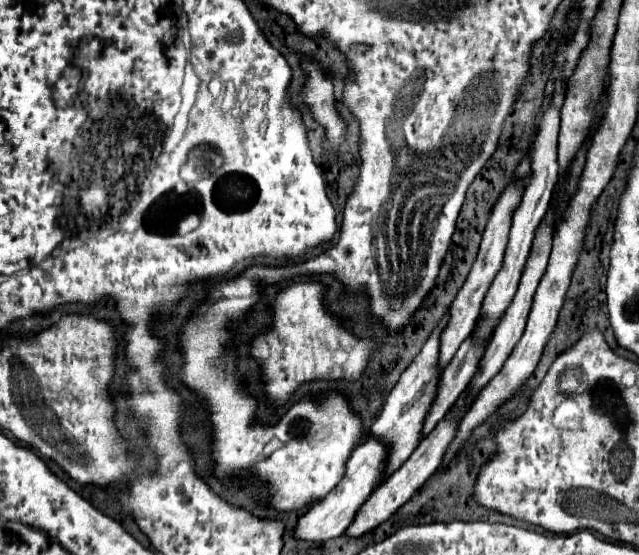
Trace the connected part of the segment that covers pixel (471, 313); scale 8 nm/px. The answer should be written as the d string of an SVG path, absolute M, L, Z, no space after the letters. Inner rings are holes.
M505 188L503 194L497 200L497 204L495 204L491 216L489 216L489 222L487 222L487 228L485 228L485 234L483 234L483 240L481 240L481 248L479 248L479 254L477 254L477 260L475 260L475 264L473 264L463 288L459 290L457 298L451 304L451 320L449 320L449 326L445 328L445 332L441 334L439 368L445 368L451 362L455 350L471 334L471 330L475 326L475 320L479 316L479 304L483 304L483 296L487 294L487 288L491 286L491 280L495 278L495 272L499 272L499 264L503 264L503 252L507 248L507 232L511 230L511 216L519 208L521 200L523 200L523 192L519 192L519 188Z

